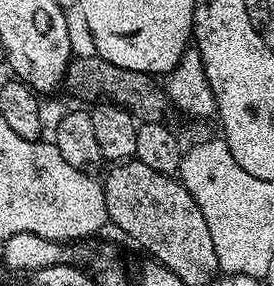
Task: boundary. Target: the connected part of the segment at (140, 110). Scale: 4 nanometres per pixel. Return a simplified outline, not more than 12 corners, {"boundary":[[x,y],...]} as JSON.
{"boundary":[[72,57],[65,90],[164,121],[167,91],[152,75]]}

